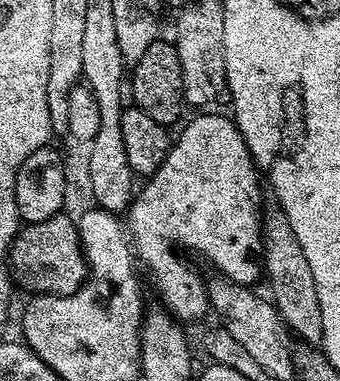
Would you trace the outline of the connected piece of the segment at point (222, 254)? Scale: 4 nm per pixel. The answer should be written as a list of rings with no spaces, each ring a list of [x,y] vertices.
[[[208,112],[205,116],[196,116],[184,129],[180,132],[180,137],[175,137],[174,143],[168,149],[168,157],[164,159],[160,169],[154,173],[154,178],[147,181],[148,189],[144,193],[135,197],[134,203],[131,205],[130,211],[127,213],[128,220],[132,223],[132,232],[138,239],[144,240],[144,248],[148,251],[148,264],[152,267],[152,272],[156,275],[156,284],[160,287],[160,296],[164,299],[163,307],[177,321],[185,322],[184,320],[196,320],[205,311],[206,313],[210,308],[210,301],[208,299],[208,290],[205,281],[200,281],[194,273],[188,269],[188,264],[184,260],[179,260],[174,253],[168,248],[163,248],[160,245],[160,239],[164,240],[177,240],[180,244],[189,244],[196,252],[201,252],[204,256],[209,256],[210,259],[216,263],[217,268],[220,270],[219,275],[232,281],[233,284],[242,284],[245,286],[251,285],[253,282],[252,275],[258,272],[258,268],[252,265],[252,248],[259,249],[262,244],[262,212],[261,209],[256,209],[256,200],[252,195],[256,192],[256,172],[254,167],[254,158],[248,151],[244,135],[240,133],[240,127],[236,125],[235,119],[231,115],[219,116],[216,112]]]

